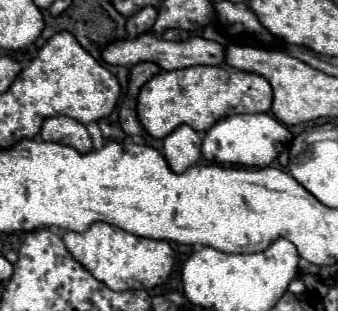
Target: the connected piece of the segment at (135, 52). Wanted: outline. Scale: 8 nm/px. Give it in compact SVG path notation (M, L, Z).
M147 33L147 35L141 35L137 39L115 41L107 49L103 49L103 59L109 65L135 65L141 61L153 61L167 71L185 69L185 67L193 67L193 65L219 65L219 67L223 67L225 65L225 47L215 43L215 41L203 39L203 37L191 37L189 41L175 43L175 41L159 39L153 33Z

